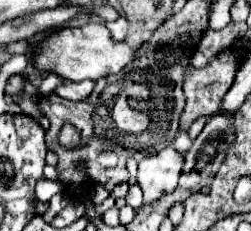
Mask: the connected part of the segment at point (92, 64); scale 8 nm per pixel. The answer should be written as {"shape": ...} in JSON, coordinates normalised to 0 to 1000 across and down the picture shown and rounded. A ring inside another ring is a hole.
{"shape":[[[343,100],[327,117],[255,117],[215,134],[135,212],[135,290],[151,307],[223,316],[271,351],[335,351],[335,342],[398,342],[438,316],[470,316],[502,273],[534,255],[534,212],[502,186],[462,186],[438,169],[414,100]]]}

